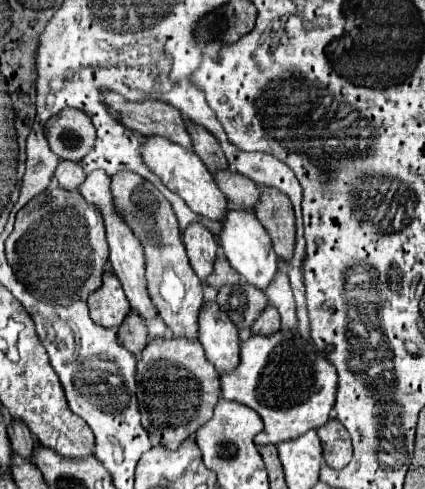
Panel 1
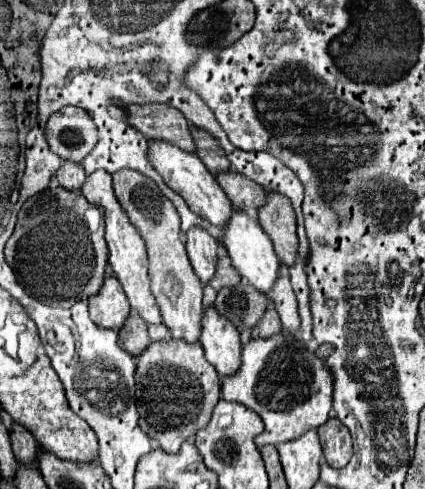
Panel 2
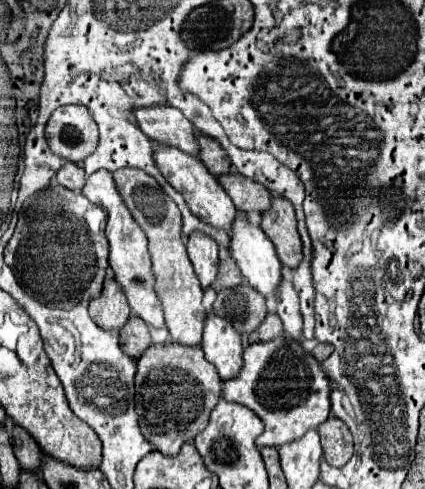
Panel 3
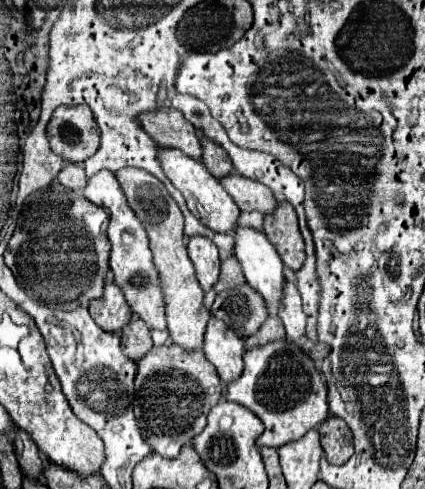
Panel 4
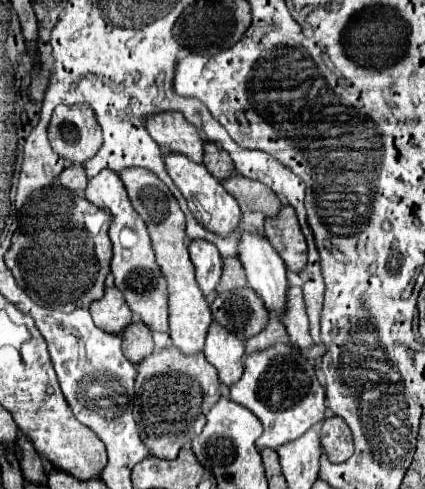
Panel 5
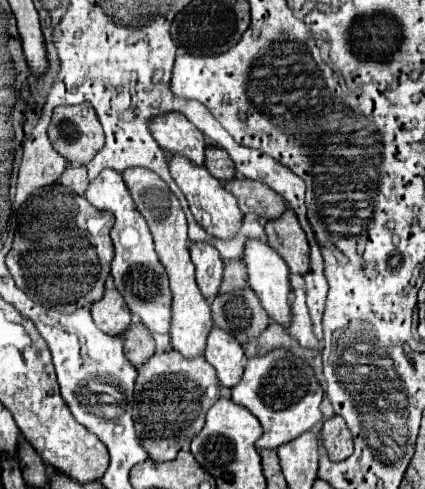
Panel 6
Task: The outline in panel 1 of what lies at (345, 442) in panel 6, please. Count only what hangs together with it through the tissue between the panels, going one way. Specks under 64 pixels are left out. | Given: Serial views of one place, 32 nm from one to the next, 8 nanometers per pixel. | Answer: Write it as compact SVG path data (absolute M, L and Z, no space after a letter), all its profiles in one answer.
M328 420L318 428L318 436L322 440L324 460L330 468L340 470L352 460L352 442L348 430L338 420Z

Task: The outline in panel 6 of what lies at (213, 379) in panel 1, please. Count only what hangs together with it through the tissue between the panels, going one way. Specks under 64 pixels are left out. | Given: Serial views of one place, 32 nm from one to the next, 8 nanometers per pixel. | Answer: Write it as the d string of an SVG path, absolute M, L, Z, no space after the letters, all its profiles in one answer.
M168 350L154 354L138 366L134 390L134 422L138 436L150 458L164 462L174 460L176 454L202 430L208 408L220 398L220 382L216 370L204 356L184 358L180 352Z

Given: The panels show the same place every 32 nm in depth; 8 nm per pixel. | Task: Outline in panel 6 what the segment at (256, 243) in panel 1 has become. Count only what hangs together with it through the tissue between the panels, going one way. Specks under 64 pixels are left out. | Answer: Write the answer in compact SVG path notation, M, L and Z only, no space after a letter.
M250 238L250 240L246 240L246 244L244 244L242 262L244 262L246 268L248 268L248 284L250 284L250 288L258 294L258 298L260 298L264 310L268 312L268 316L270 316L272 320L276 320L278 324L282 324L284 328L288 328L288 326L290 326L290 304L288 304L288 294L290 294L288 274L290 274L290 272L288 272L288 266L284 264L284 260L280 258L280 254L274 252L268 242Z

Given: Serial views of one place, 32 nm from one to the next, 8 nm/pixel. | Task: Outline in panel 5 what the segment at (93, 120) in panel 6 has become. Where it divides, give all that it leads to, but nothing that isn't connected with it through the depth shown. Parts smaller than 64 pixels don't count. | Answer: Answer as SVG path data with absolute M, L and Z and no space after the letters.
M88 104L58 106L48 126L48 138L52 150L72 164L84 164L102 146L102 130Z

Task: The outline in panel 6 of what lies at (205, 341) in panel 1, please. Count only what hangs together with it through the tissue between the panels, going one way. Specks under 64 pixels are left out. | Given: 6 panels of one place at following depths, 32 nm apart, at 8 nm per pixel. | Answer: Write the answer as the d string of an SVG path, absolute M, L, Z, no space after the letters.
M218 326L212 328L208 334L204 358L216 368L222 386L232 388L240 382L240 376L244 372L244 348L226 330Z

